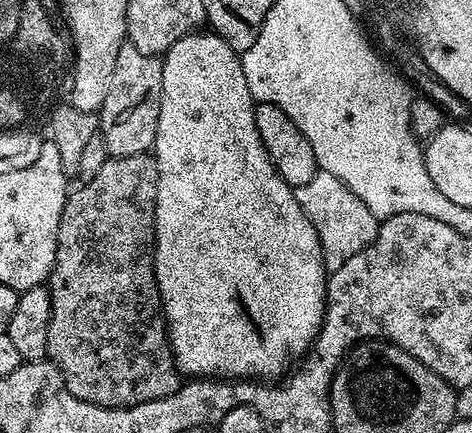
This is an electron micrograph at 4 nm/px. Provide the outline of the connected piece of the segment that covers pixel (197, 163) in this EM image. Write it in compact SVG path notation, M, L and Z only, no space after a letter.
M192 34L178 40L162 57L161 114L157 122L153 149L159 171L155 207L155 277L159 287L159 299L163 302L163 317L167 319L167 337L171 340L175 367L184 377L222 378L228 382L275 382L296 361L308 355L309 349L319 335L323 315L327 312L329 273L323 264L321 242L317 238L317 230L313 230L313 222L309 222L305 210L301 210L295 197L295 189L283 181L281 174L273 166L261 142L261 134L257 134L255 125L257 101L249 94L249 82L245 82L245 70L240 53L232 50L220 36L199 35L203 34Z

